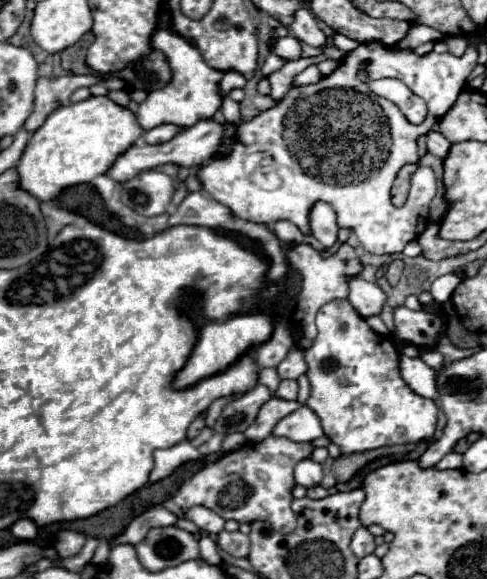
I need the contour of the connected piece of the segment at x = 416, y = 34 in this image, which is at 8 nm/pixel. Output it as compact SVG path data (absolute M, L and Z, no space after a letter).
M411 24L407 36L405 36L403 40L399 40L399 42L395 44L395 48L397 48L397 50L413 50L413 48L417 48L419 44L439 42L439 40L443 40L443 38L445 38L445 36L443 36L439 30L435 30L435 28L429 28L429 26L423 26L423 24Z

